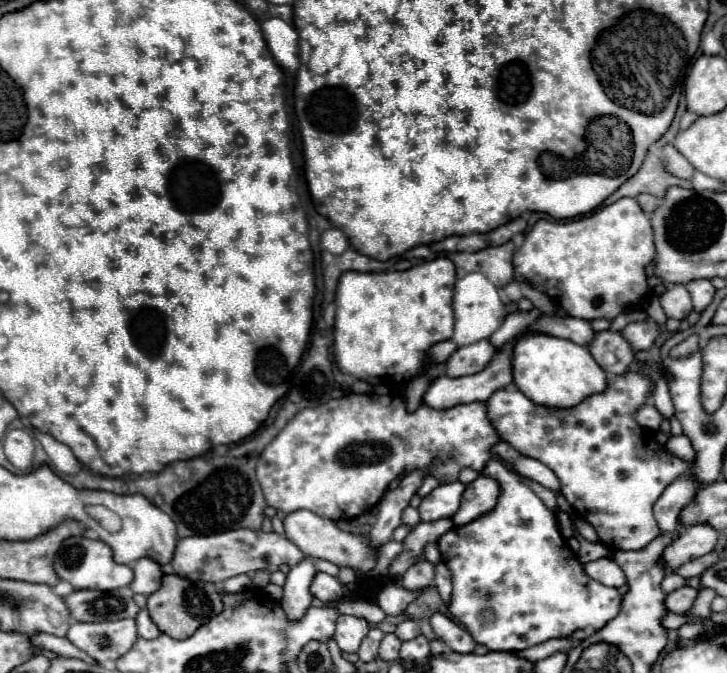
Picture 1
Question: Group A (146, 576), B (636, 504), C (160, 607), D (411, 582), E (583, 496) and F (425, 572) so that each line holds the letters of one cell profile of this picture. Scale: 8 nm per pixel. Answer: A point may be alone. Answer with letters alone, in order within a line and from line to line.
A
B E
C
D F

